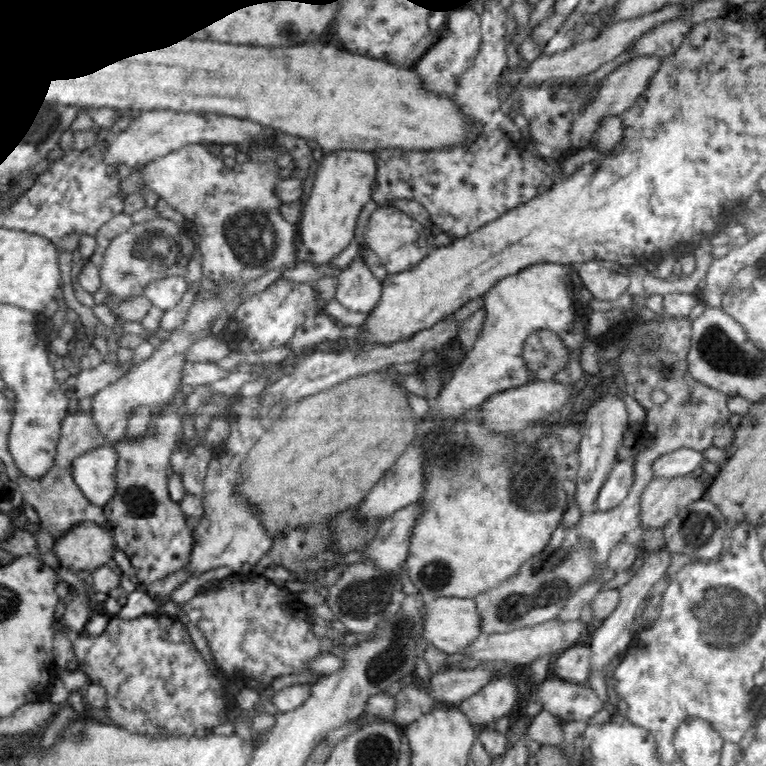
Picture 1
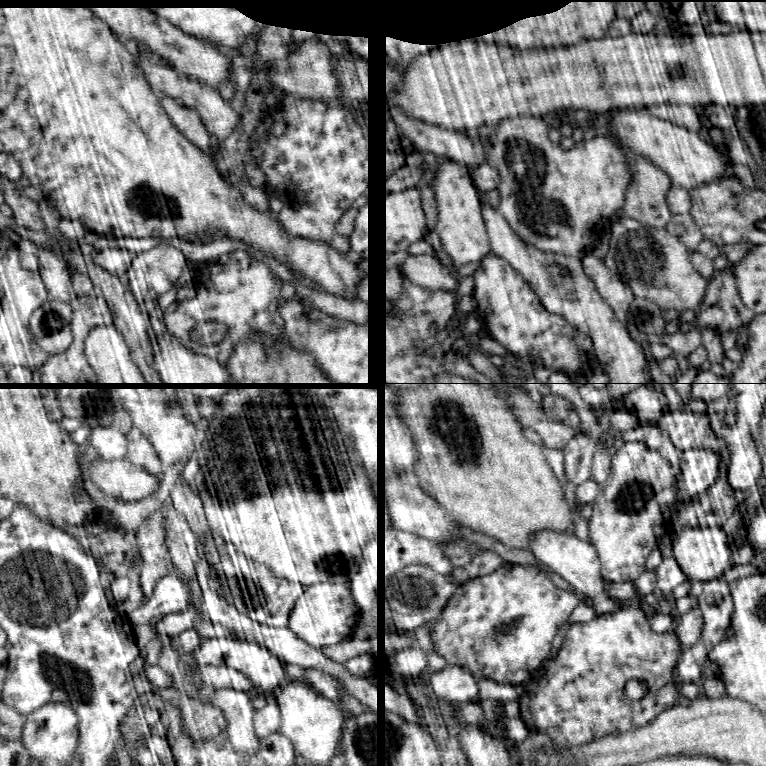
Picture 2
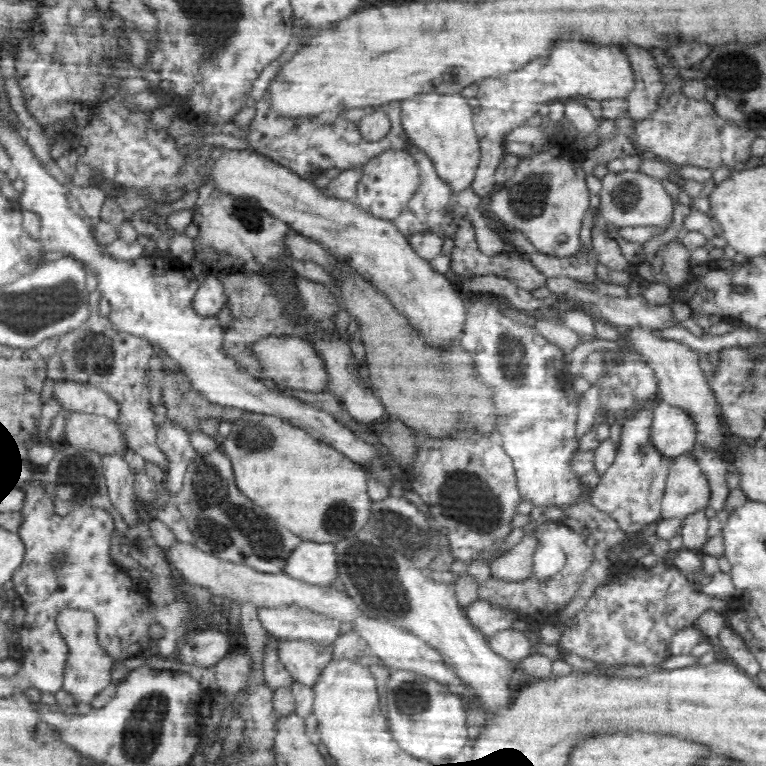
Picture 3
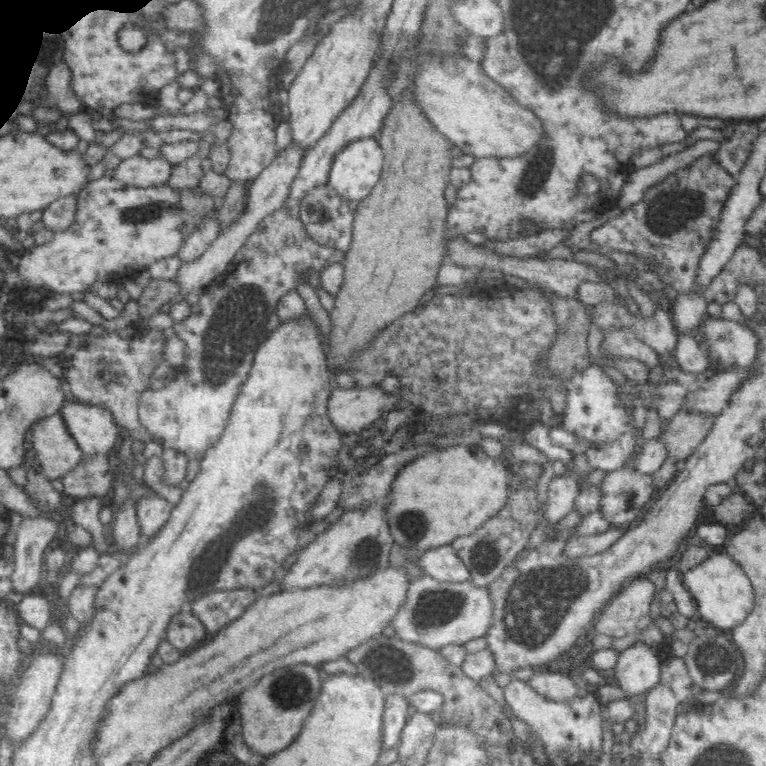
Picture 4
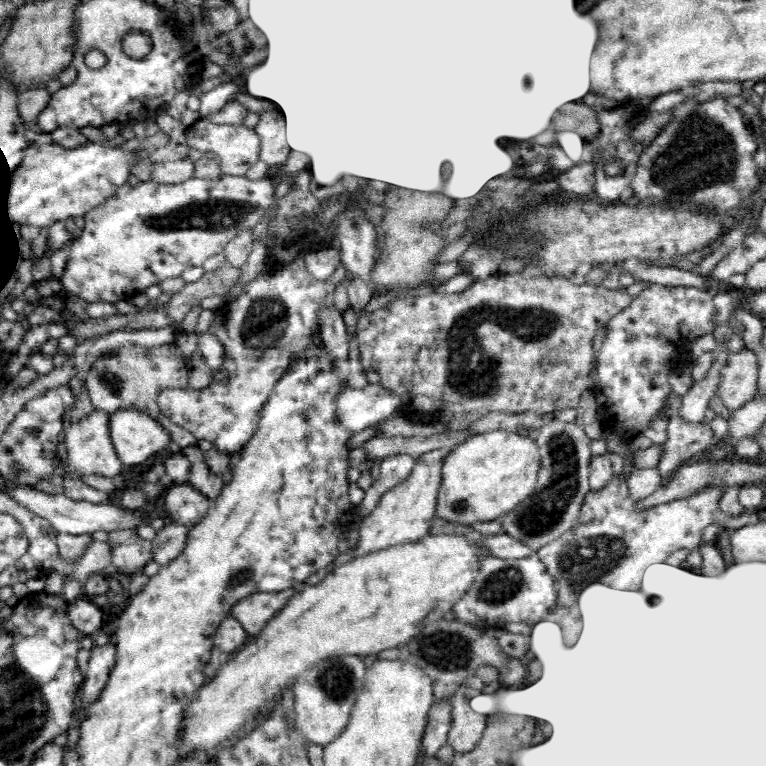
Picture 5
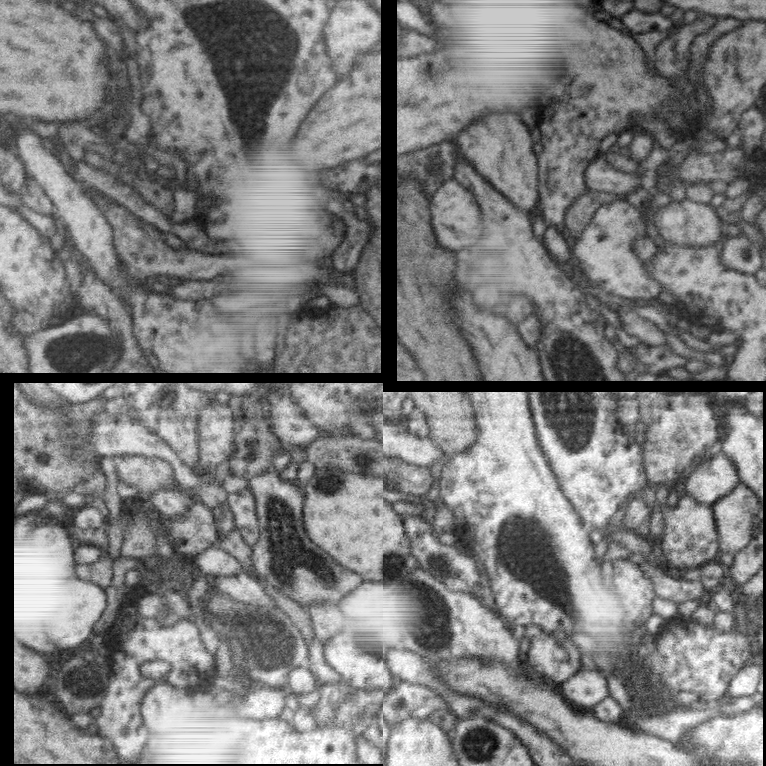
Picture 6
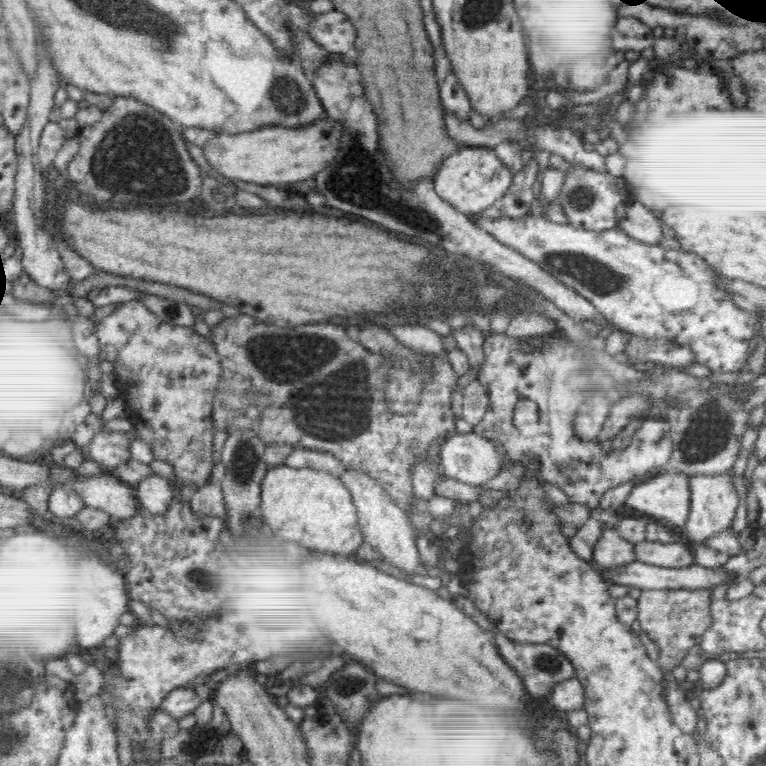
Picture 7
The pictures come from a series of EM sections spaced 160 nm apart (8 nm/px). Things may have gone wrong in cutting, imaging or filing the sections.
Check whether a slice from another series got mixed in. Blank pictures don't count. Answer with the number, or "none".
none

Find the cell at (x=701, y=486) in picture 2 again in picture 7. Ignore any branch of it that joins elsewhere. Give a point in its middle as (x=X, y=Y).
(x=666, y=498)

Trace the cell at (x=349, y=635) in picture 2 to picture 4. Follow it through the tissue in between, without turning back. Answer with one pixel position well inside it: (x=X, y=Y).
(x=440, y=563)

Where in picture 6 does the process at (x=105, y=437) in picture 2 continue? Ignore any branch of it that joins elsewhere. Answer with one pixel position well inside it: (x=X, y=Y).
(x=113, y=435)

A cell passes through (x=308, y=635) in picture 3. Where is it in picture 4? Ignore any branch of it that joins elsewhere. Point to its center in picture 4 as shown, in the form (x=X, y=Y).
(x=435, y=613)

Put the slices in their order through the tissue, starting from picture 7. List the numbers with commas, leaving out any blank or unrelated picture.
7, 5, 4, 6, 3, 1, 2

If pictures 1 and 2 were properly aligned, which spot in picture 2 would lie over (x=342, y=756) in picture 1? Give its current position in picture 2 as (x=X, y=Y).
(x=419, y=740)

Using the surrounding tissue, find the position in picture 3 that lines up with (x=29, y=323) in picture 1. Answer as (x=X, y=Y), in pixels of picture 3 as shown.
(x=755, y=274)

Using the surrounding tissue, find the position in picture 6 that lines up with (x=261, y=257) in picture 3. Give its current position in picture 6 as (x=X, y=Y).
(x=311, y=296)

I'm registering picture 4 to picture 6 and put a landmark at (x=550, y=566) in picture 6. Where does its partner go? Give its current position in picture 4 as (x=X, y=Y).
(x=234, y=517)

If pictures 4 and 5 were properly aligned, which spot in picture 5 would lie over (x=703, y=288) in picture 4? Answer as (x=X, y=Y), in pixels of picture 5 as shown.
(x=724, y=253)

